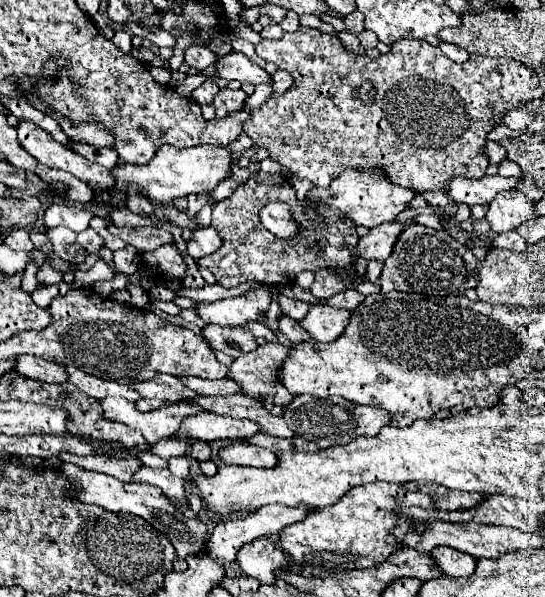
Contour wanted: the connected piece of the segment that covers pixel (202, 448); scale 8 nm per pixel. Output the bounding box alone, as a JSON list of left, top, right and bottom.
[190,441,212,461]

